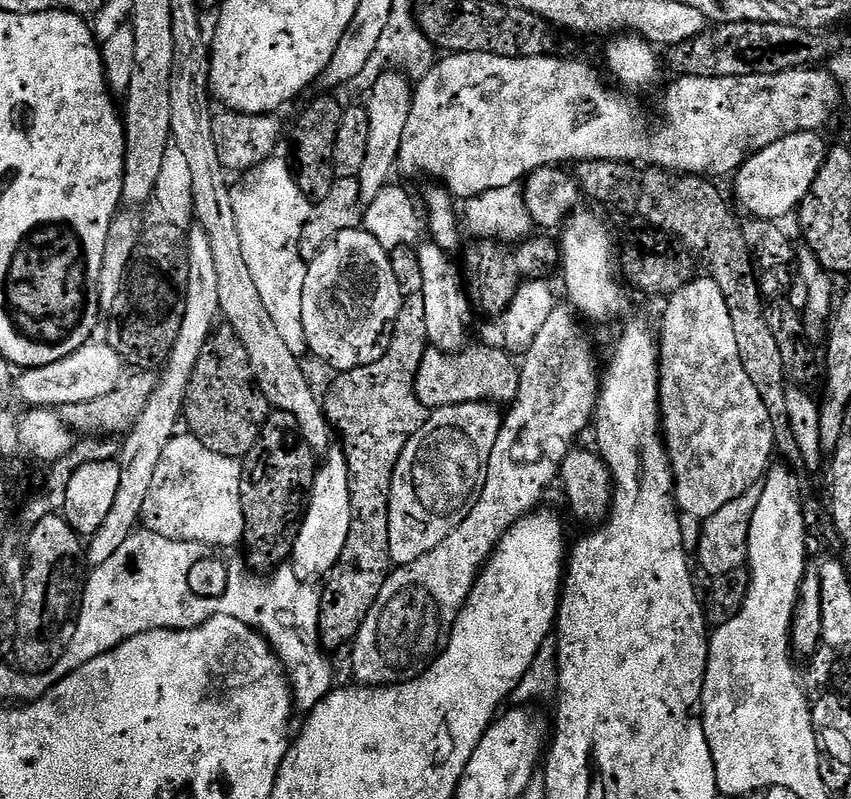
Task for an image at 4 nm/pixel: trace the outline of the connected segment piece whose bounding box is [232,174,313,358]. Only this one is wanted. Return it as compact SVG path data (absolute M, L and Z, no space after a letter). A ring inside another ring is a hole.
M253 176L245 188L237 187L232 193L238 238L242 238L242 258L246 258L246 270L252 268L251 276L256 276L254 286L260 288L258 298L264 296L262 306L268 304L266 314L272 312L270 319L274 321L282 342L286 342L292 354L301 358L309 353L310 341L304 334L302 322L302 294L309 261L304 260L300 253L299 242L303 238L304 218L310 214L313 205L304 197L296 182L290 182L290 176ZM256 208L260 208L260 216L256 216Z

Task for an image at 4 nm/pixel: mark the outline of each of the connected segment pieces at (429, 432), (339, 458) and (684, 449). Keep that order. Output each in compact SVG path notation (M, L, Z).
M450 402L441 408L433 408L428 413L428 420L406 442L406 446L397 460L392 485L390 486L389 502L389 554L391 563L399 566L409 564L438 546L438 542L445 540L462 520L476 500L480 491L481 475L487 459L498 439L502 421L501 413L488 402L476 404L456 404Z
M332 446L323 453L316 470L316 479L312 484L310 495L306 500L306 507L302 512L302 520L295 533L296 541L292 544L292 560L295 571L304 578L314 578L316 574L328 574L346 542L346 534L350 534L350 482L348 481L348 463L343 447Z
M704 274L692 280L688 285L682 286L674 295L667 297L664 308L664 321L661 322L658 334L659 343L659 371L660 371L660 418L662 421L662 435L668 450L668 456L672 459L672 475L676 482L676 502L685 517L697 516L700 522L708 517L718 514L722 506L734 502L734 498L742 495L748 487L761 483L762 477L768 471L770 461L774 456L774 437L772 430L773 413L770 405L760 402L760 396L756 396L756 388L749 384L750 374L744 375L744 368L740 360L736 360L738 346L733 341L732 327L728 321L730 306L726 306L726 298L722 294L722 286L712 279L711 275Z

